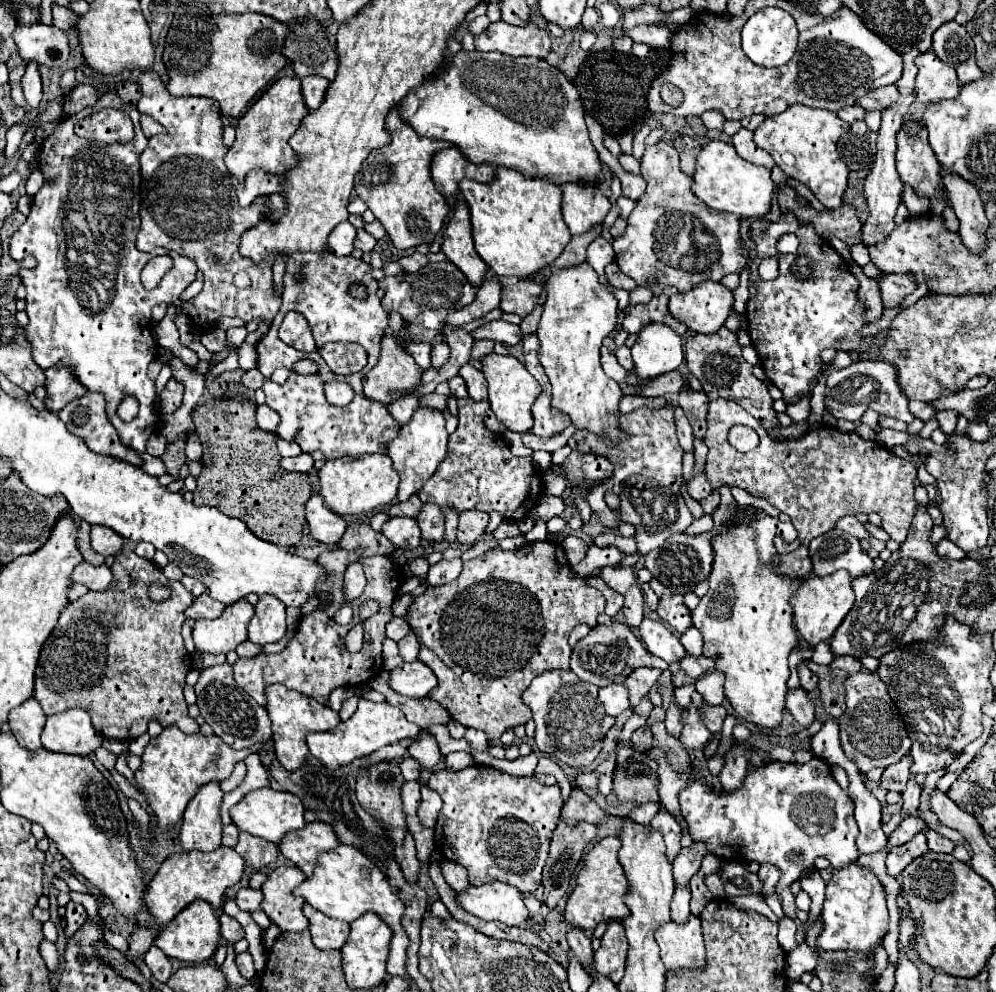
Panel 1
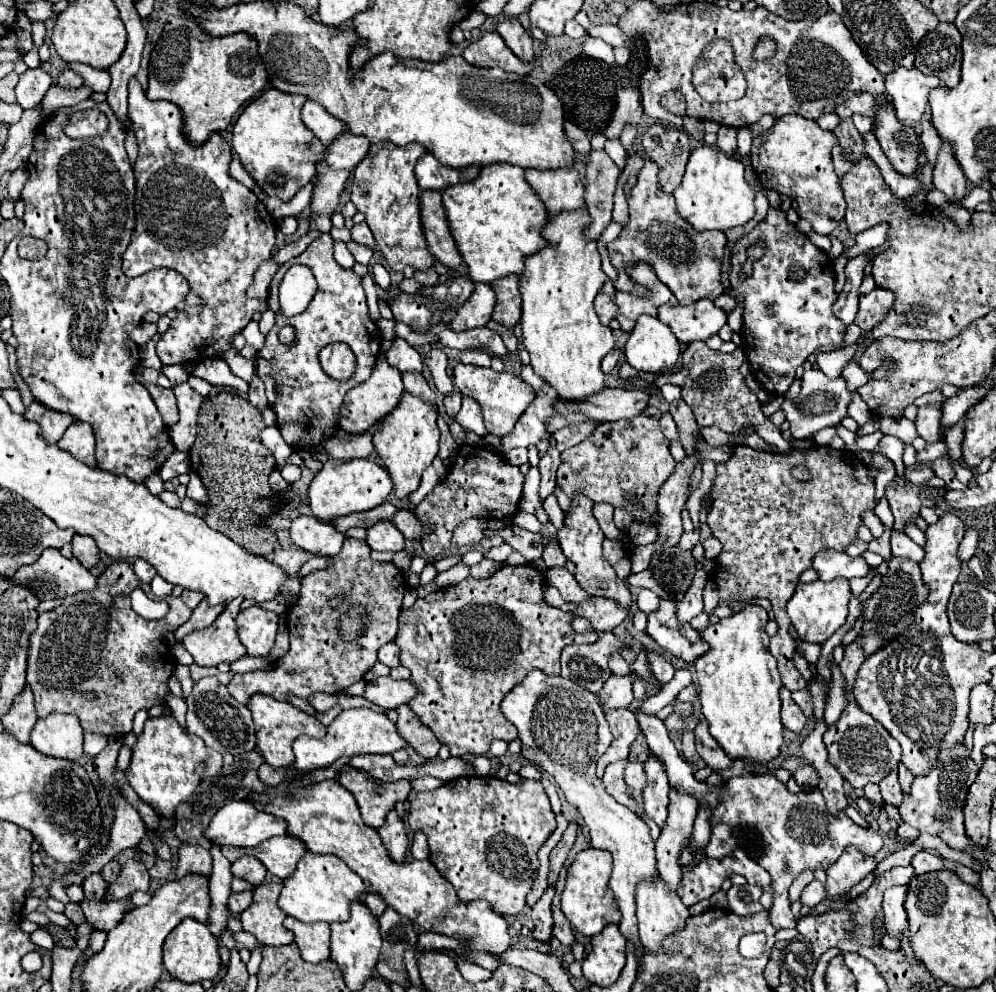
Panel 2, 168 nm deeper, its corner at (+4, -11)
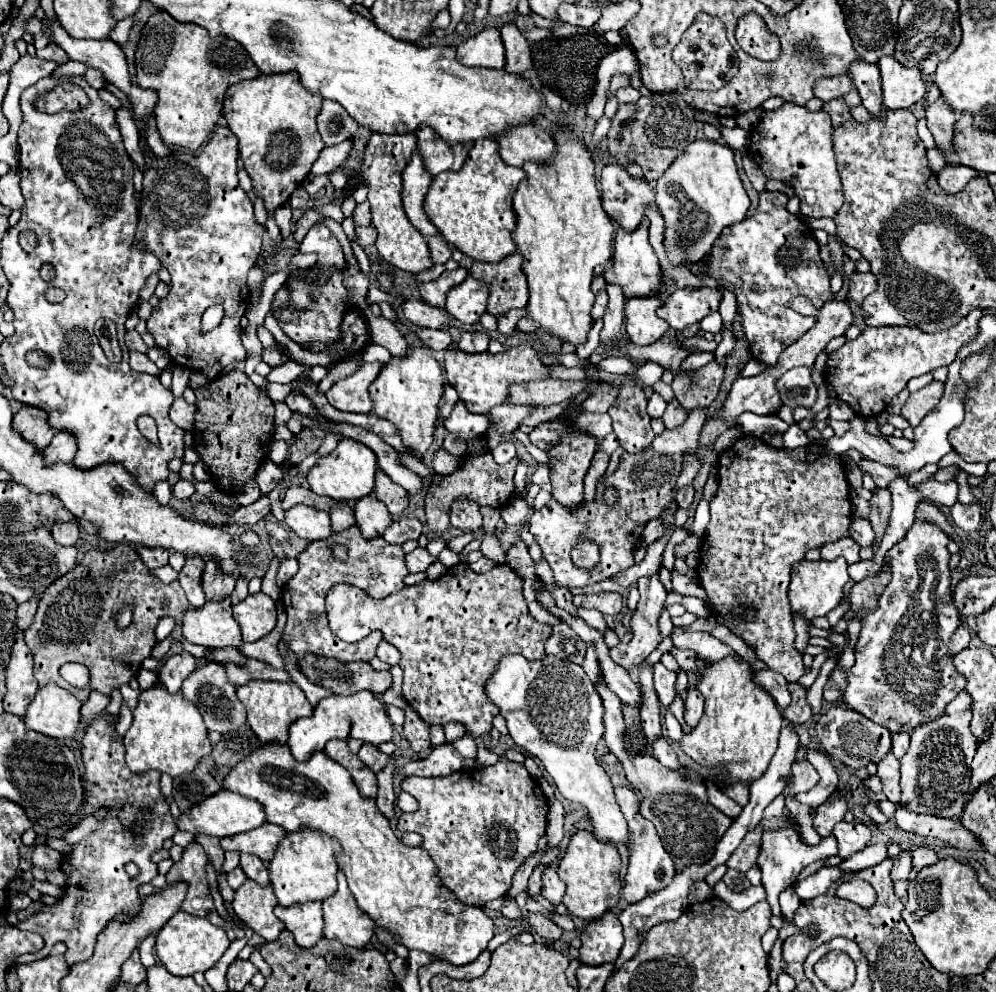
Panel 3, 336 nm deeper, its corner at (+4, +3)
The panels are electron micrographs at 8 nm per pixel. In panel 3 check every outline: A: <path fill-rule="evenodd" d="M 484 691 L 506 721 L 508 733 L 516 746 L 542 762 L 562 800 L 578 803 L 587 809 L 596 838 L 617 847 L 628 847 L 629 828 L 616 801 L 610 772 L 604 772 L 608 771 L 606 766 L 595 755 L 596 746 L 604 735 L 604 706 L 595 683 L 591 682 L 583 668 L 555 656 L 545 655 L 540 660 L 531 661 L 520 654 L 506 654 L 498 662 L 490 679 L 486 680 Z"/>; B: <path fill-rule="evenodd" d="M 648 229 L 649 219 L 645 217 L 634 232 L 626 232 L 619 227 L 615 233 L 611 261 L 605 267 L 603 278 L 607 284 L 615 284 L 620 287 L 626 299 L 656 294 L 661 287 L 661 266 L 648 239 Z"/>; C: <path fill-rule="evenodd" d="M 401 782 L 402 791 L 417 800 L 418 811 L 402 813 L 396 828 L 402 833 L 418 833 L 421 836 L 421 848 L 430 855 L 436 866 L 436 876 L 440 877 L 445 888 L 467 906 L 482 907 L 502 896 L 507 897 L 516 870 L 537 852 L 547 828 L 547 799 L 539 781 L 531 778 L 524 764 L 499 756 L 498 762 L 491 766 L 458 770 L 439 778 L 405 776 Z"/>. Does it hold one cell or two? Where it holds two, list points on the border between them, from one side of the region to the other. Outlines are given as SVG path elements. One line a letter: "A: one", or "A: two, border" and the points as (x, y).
A: one
B: one
C: one

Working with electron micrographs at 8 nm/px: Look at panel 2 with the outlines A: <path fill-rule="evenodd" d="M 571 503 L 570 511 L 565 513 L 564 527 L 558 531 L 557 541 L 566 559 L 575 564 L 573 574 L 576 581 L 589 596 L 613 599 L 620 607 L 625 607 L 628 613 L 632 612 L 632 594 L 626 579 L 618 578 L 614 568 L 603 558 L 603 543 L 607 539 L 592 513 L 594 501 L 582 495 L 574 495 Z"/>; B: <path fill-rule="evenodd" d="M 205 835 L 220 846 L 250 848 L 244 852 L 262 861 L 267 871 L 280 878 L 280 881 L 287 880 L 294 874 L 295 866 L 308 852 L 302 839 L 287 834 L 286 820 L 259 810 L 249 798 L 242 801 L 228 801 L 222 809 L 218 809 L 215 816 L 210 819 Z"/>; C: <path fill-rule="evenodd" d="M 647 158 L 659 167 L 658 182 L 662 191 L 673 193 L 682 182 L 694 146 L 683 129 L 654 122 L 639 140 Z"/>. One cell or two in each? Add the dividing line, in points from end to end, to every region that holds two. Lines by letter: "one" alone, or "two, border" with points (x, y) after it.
A: one
B: two, border (286, 833), (269, 837), (260, 844), (250, 848)
C: one

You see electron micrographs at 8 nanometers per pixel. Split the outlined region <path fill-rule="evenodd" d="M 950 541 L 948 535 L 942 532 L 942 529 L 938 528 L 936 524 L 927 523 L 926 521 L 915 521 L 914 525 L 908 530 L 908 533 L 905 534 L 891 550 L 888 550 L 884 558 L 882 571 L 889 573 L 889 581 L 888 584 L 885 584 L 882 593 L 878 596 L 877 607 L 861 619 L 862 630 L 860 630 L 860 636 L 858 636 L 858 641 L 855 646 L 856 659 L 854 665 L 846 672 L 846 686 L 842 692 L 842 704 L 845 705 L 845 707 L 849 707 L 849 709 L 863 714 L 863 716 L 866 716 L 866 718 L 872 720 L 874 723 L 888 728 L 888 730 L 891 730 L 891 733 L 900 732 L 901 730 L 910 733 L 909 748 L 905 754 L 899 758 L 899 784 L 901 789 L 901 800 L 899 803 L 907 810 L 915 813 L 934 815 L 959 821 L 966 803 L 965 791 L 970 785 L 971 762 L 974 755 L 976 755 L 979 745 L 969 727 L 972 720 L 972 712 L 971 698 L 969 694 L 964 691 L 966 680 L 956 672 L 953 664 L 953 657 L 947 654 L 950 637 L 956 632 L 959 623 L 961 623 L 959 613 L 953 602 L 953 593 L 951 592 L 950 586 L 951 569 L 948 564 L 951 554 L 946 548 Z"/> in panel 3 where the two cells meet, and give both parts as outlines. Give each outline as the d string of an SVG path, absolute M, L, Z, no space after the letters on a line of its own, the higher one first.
M915 521L914 525L908 530L908 533L905 534L891 550L888 550L882 565L882 571L889 573L888 584L885 584L882 593L878 596L877 607L861 619L862 630L860 630L860 636L858 636L858 641L855 646L856 659L854 665L846 672L846 686L842 692L842 704L845 705L845 707L849 707L849 709L863 714L863 716L866 716L866 718L872 720L874 723L888 728L888 730L891 730L891 733L900 732L901 730L913 733L914 728L917 728L919 724L937 720L942 716L942 713L945 712L946 705L948 705L954 697L958 696L958 693L963 692L966 687L966 680L963 676L958 674L954 668L953 657L947 654L950 637L956 632L959 623L961 623L959 613L953 602L953 593L951 592L950 586L951 569L948 564L951 554L946 548L950 541L948 535L942 532L942 529L938 528L936 524L927 523L926 521Z
M965 691L946 705L937 720L919 724L910 733L909 748L900 761L900 804L915 813L934 815L951 820L961 819L965 791L969 788L971 762L978 744L970 730L971 698Z

